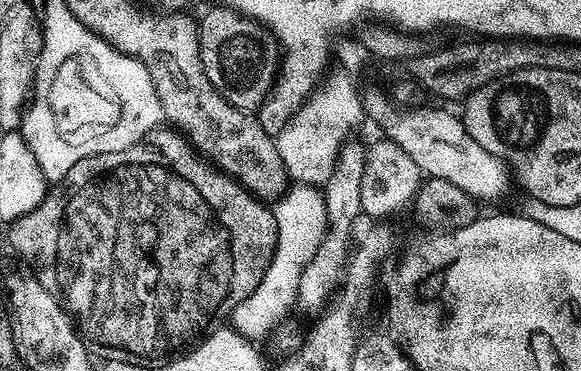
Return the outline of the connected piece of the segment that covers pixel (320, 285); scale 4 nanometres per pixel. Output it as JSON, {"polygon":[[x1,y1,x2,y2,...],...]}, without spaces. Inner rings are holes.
{"polygon":[[346,140,339,148,335,158,334,170,323,185,328,231,324,234,322,245,318,248,317,255,314,256,313,261,306,265,305,271,302,272,299,280,298,302,301,305,320,304,319,306,322,306,326,302,325,297,332,294,333,285,338,284,349,257,347,247,351,237,351,229,363,210,361,207,361,176,364,174,364,159,366,157,366,144,351,140]]}

